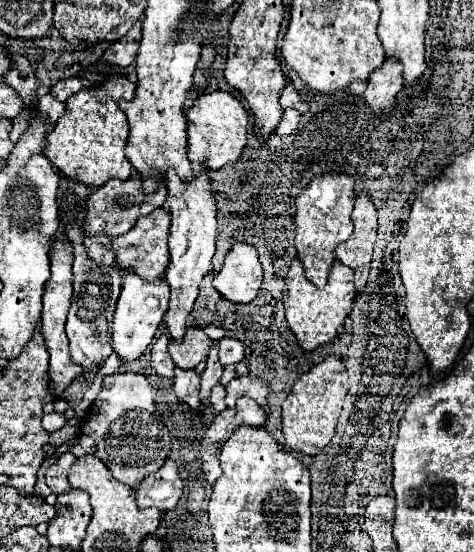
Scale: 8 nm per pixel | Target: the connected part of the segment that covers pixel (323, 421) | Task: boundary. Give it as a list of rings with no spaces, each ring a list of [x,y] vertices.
[[[329,355],[319,365],[303,373],[283,401],[283,435],[285,447],[303,455],[319,455],[333,439],[343,401],[349,391],[349,377],[343,359]]]

